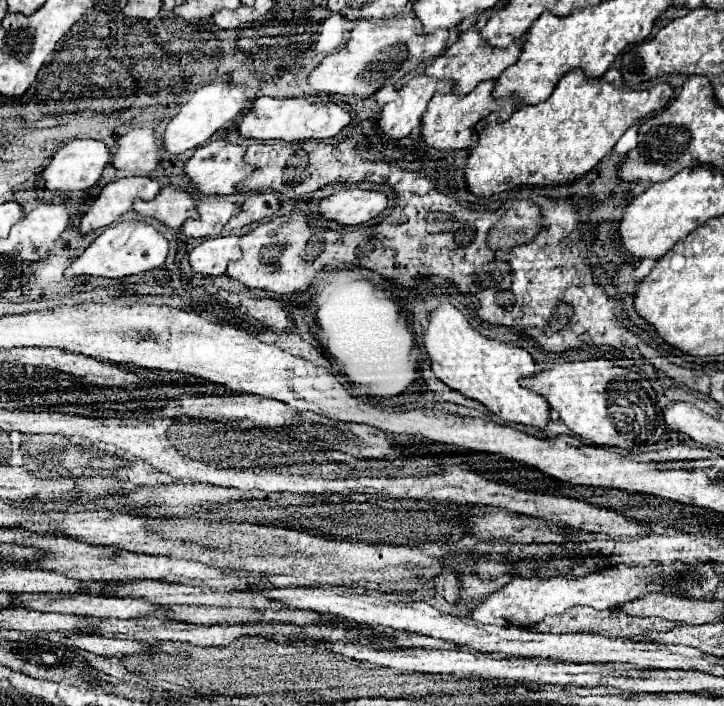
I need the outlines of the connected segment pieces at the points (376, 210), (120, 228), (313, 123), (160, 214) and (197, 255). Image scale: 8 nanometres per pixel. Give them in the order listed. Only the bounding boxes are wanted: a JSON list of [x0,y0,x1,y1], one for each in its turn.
[[318,187,388,225],[66,219,170,277],[240,97,352,139],[134,185,198,229],[190,235,242,275]]

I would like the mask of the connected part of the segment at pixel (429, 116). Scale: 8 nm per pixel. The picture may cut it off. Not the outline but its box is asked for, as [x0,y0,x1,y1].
[422,79,518,149]

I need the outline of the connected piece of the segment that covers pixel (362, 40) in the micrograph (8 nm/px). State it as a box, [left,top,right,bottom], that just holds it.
[308,15,430,99]

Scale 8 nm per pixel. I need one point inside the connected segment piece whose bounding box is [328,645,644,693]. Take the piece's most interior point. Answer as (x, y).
(457, 663)

